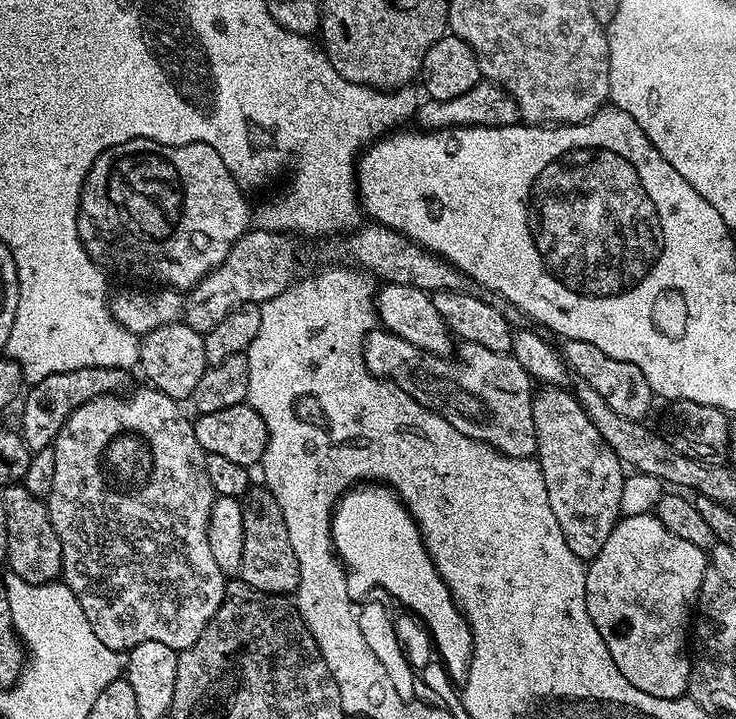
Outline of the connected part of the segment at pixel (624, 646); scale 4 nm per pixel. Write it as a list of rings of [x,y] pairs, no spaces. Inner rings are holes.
[[[655,514],[626,516],[617,520],[610,538],[606,538],[606,546],[602,546],[587,565],[586,610],[594,626],[598,626],[598,634],[602,634],[602,642],[606,642],[610,658],[614,658],[614,666],[618,666],[626,682],[630,682],[630,686],[638,686],[642,694],[677,700],[688,691],[688,675],[692,673],[690,621],[694,616],[705,567],[705,549],[670,534]]]

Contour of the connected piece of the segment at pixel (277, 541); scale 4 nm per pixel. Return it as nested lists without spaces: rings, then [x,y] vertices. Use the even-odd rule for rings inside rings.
[[[263,486],[249,487],[242,497],[242,566],[239,579],[245,580],[250,586],[254,586],[263,592],[273,594],[292,594],[300,584],[300,571],[298,570],[298,558],[294,558],[294,546],[290,546],[290,530],[286,530],[286,518],[282,518],[282,510],[270,494],[270,490]]]

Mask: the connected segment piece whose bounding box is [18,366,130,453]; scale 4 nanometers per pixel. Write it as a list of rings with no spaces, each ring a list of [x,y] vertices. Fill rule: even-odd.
[[[90,366],[73,372],[50,374],[50,378],[42,378],[36,384],[31,385],[22,400],[24,409],[20,412],[20,425],[18,425],[18,431],[24,437],[28,449],[34,453],[49,448],[62,430],[66,418],[70,418],[70,414],[74,414],[78,406],[99,396],[127,393],[130,388],[128,376],[129,373],[123,368]]]

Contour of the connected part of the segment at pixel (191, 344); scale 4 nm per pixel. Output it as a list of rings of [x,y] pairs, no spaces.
[[[177,322],[158,326],[145,332],[140,341],[139,371],[144,371],[144,376],[148,379],[145,381],[151,387],[157,388],[174,401],[187,401],[194,394],[194,386],[198,386],[202,374],[209,367],[204,337],[189,324]]]

